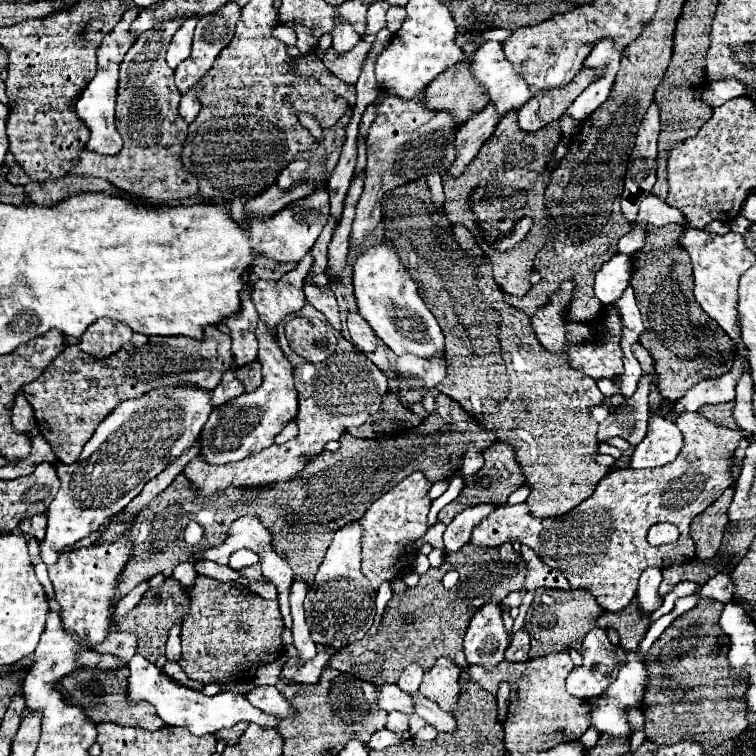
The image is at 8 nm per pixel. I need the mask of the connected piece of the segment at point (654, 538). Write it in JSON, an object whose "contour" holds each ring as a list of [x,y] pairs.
{"contour":[[[658,523],[648,531],[648,542],[650,545],[660,545],[660,543],[676,541],[679,538],[679,530],[670,523]]]}

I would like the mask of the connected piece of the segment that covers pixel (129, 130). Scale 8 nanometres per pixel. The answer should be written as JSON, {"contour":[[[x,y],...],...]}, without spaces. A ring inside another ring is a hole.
{"contour":[[[186,17],[160,21],[150,31],[142,33],[142,37],[138,37],[130,47],[120,63],[116,97],[116,129],[122,135],[124,147],[118,155],[98,155],[82,149],[78,161],[74,161],[68,171],[70,177],[102,177],[132,197],[152,199],[162,205],[170,205],[198,193],[194,177],[184,173],[180,163],[180,149],[186,141],[188,125],[178,113],[182,95],[174,83],[174,71],[164,59],[172,35],[184,21]]]}

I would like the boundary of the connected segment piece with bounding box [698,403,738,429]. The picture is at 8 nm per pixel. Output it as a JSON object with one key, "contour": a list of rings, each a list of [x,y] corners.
{"contour":[[[722,403],[722,405],[704,405],[698,413],[706,419],[710,419],[712,423],[718,423],[720,427],[728,427],[728,429],[738,429],[738,425],[734,425],[734,421],[730,421],[730,409],[732,403]]]}

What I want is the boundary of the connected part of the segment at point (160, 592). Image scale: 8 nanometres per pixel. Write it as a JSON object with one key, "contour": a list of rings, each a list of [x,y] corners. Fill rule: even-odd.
{"contour":[[[170,577],[170,579],[164,579],[164,583],[158,589],[154,589],[154,591],[148,589],[146,595],[142,597],[142,601],[134,607],[132,615],[122,617],[122,621],[118,621],[118,625],[116,625],[116,629],[134,633],[138,637],[136,653],[140,653],[142,657],[146,657],[148,661],[154,663],[158,657],[162,657],[166,653],[166,641],[170,635],[170,629],[176,623],[186,621],[188,613],[190,613],[190,593],[174,577]]]}

